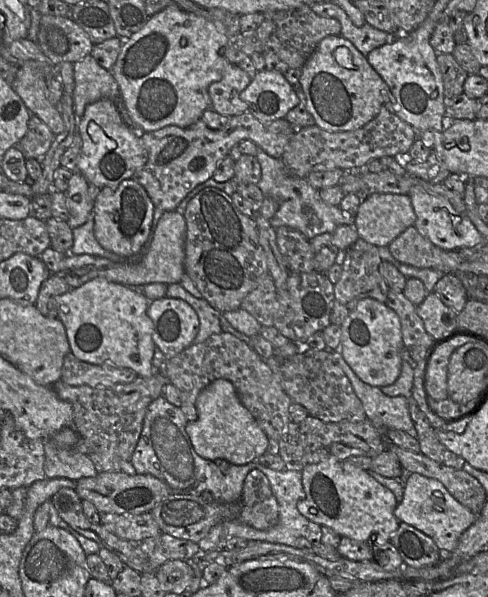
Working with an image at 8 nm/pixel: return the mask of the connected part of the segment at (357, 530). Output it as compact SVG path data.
M329 457L305 466L301 475L305 498L297 503L297 508L310 522L360 542L389 542L398 529L400 522L394 515L398 502L393 492L350 461Z

